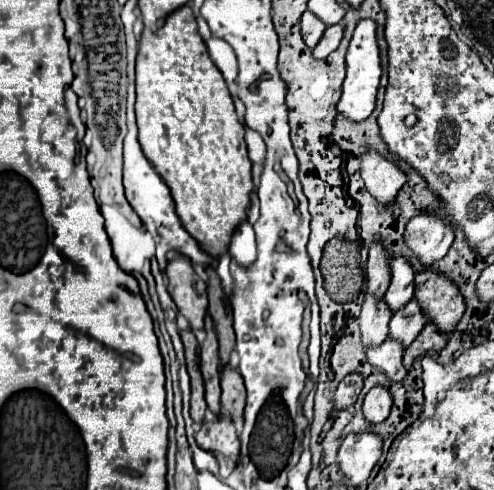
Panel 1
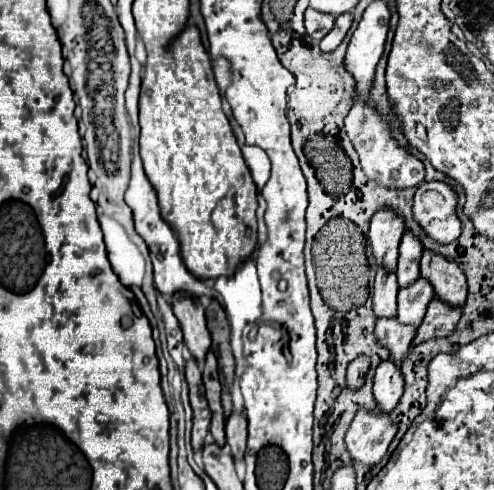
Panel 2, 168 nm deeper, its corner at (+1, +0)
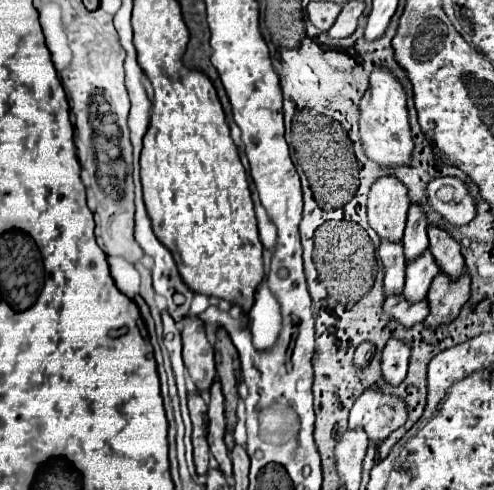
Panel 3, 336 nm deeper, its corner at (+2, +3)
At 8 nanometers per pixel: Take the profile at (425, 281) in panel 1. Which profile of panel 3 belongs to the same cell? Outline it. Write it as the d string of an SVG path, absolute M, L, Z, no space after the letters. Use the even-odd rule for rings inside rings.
M429 226L429 250L433 252L435 260L439 262L441 272L447 276L461 276L463 274L463 256L461 256L461 244L443 228Z

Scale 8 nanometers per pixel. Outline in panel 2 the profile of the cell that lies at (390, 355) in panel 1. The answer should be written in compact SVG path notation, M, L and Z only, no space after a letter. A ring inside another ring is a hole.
M378 319L374 335L378 345L390 351L390 359L400 365L410 351L410 341L414 339L416 329L410 325L402 325L396 319Z

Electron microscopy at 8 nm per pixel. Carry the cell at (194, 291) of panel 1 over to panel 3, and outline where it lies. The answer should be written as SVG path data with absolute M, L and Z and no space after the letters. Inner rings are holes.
M185 318L183 362L197 390L201 394L209 392L211 384L215 382L215 360L213 360L213 348L205 336L205 328L199 318Z

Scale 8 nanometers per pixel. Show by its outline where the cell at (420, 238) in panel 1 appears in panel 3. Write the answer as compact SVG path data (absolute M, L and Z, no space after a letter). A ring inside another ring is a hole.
M437 178L427 186L431 206L451 224L469 224L477 214L477 204L469 194L465 182L459 178Z

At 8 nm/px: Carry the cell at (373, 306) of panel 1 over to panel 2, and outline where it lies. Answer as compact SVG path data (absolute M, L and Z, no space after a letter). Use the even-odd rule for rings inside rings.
M378 269L376 281L374 281L374 295L372 295L372 309L376 317L396 317L396 273L386 273L384 269Z

